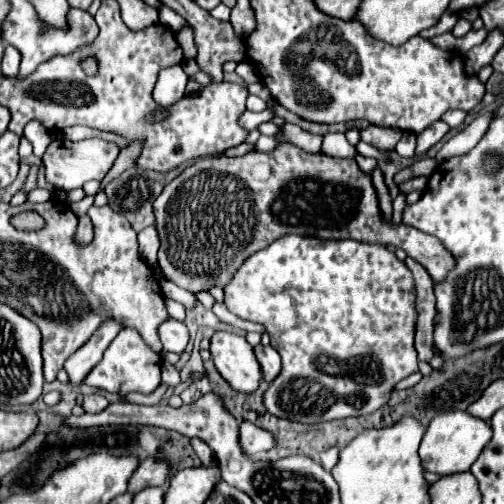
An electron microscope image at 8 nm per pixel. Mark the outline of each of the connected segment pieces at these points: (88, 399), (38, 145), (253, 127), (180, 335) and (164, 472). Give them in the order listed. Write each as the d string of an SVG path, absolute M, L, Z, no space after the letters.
M94 393L94 395L86 395L84 401L82 401L82 407L84 407L84 411L88 411L88 413L104 411L104 409L108 407L108 399L102 397L102 395L98 395L98 393Z
M30 121L24 129L24 135L34 145L34 155L36 157L42 157L46 147L52 143L52 133L48 129L44 129L38 121Z
M266 109L266 111L262 111L262 113L244 111L244 113L240 115L240 125L246 127L248 131L258 131L258 127L260 127L262 123L266 123L266 121L272 121L274 115L276 115L276 113L274 113L272 109Z
M170 319L160 325L160 339L162 339L162 345L166 351L180 355L188 345L188 329L182 321Z
M148 457L140 463L136 473L132 475L128 483L128 491L136 495L136 491L142 491L146 487L154 485L166 485L170 479L170 465L168 461L156 461L154 457Z

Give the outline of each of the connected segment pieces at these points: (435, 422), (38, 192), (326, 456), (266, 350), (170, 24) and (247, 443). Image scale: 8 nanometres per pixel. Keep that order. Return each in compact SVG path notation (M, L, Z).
M440 413L440 417L434 417L422 437L420 443L420 459L426 471L440 473L440 475L452 475L462 473L472 467L472 463L478 459L480 451L492 437L492 427L486 421L480 421L478 417L464 413Z
M37 188L27 193L27 201L32 203L46 202L53 198L53 192L48 189Z
M334 445L334 447L330 447L330 449L326 449L326 451L320 453L320 463L322 463L324 469L332 469L338 463L338 451L340 449Z
M258 345L258 347L254 349L254 353L256 353L256 357L258 357L260 365L262 365L264 381L266 381L266 383L272 383L272 381L278 377L280 369L282 369L280 355L278 355L276 349L270 347L270 345L266 345L266 347L264 347L264 345Z
M162 3L159 11L159 22L174 33L178 32L184 26L189 25L183 17Z
M244 421L240 425L240 443L242 443L242 449L248 453L248 457L257 461L262 459L270 449L276 447L276 437L272 437L272 433Z

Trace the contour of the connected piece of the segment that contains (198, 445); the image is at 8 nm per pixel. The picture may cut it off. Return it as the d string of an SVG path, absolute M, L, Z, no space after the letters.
M192 439L192 447L194 447L194 451L198 455L203 466L209 467L212 463L215 463L215 456L212 450L208 445L204 445L200 439Z

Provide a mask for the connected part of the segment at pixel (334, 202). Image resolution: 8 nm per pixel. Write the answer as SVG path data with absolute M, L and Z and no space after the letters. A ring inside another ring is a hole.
M278 143L270 153L250 151L242 157L232 159L222 155L198 159L164 187L164 193L160 193L160 197L156 199L154 213L156 229L160 235L158 265L168 281L190 293L208 291L214 285L224 287L252 253L268 247L274 239L288 233L312 235L334 241L354 239L362 243L400 247L408 253L408 257L424 265L434 283L444 281L446 273L450 273L456 263L456 259L444 249L444 245L436 237L418 233L414 227L408 225L394 227L392 223L382 221L378 197L372 187L370 175L360 171L354 159L338 159L324 153L312 155L292 143Z

